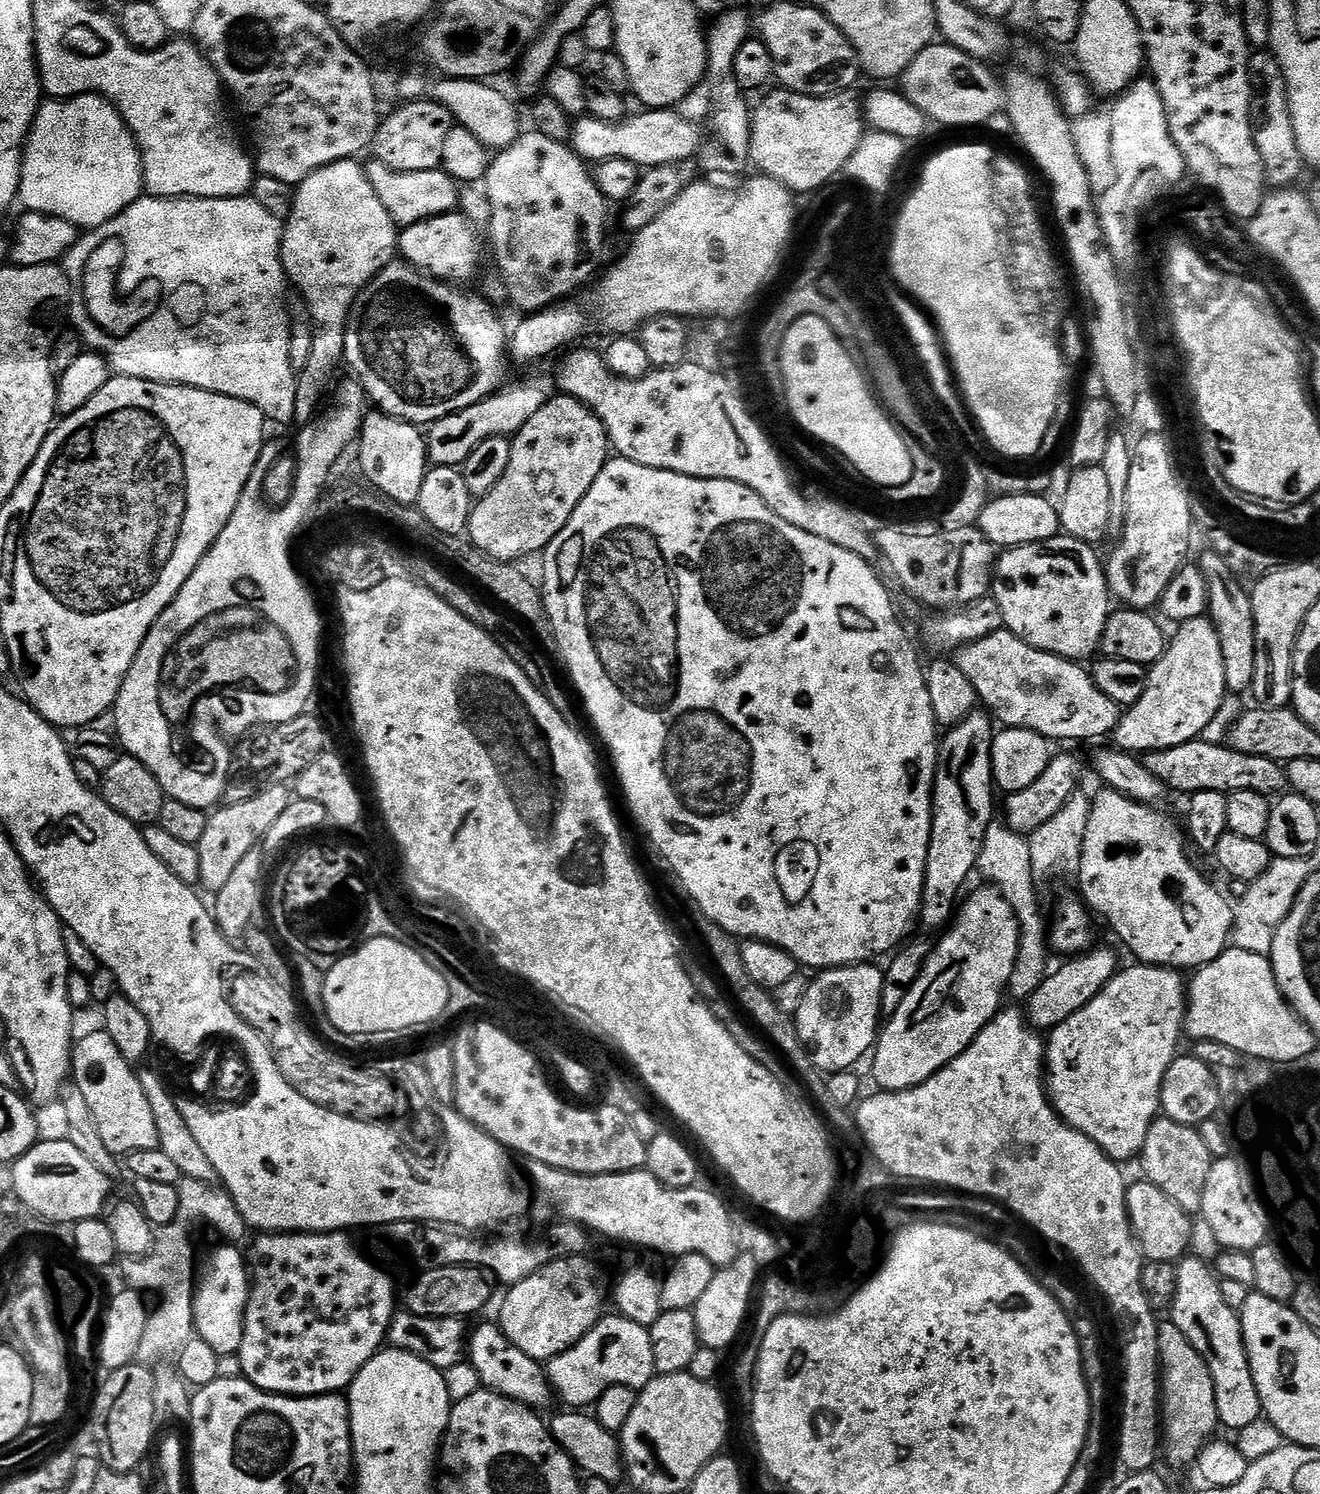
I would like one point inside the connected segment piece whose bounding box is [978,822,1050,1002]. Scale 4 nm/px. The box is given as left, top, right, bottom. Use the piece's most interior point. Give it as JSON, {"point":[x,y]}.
{"point":[1005,859]}

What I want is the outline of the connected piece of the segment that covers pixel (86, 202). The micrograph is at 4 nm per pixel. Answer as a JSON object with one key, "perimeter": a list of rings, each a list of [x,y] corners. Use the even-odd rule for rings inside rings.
{"perimeter":[[[89,94],[71,98],[48,98],[41,103],[32,123],[32,128],[28,131],[28,138],[24,145],[24,160],[20,164],[20,195],[18,200],[21,205],[25,204],[23,207],[27,211],[41,212],[47,216],[62,218],[73,224],[78,230],[91,230],[110,222],[118,214],[122,214],[122,210],[126,210],[135,200],[140,199],[144,191],[144,167],[142,166],[140,147],[136,145],[134,134],[126,126],[120,112],[109,100],[105,100],[103,96]]]}

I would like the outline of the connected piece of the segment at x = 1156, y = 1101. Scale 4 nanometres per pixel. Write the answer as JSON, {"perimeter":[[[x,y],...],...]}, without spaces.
{"perimeter":[[[1137,963],[1136,968],[1125,967],[1117,971],[1116,976],[1107,986],[1096,995],[1089,1004],[1082,1006],[1078,1014],[1066,1018],[1062,1026],[1052,1029],[1046,1040],[1046,1091],[1048,1099],[1051,1100],[1056,1113],[1064,1119],[1065,1124],[1069,1124],[1074,1130],[1086,1134],[1109,1158],[1117,1162],[1132,1160],[1141,1155],[1146,1142],[1146,1134],[1150,1134],[1150,1126],[1158,1119],[1161,1111],[1160,1095],[1162,1094],[1162,1082],[1166,1078],[1166,1070],[1178,1055],[1176,1047],[1180,1044],[1180,1036],[1184,1032],[1184,1013],[1186,1011],[1186,980],[1175,968],[1158,968],[1154,964]]]}

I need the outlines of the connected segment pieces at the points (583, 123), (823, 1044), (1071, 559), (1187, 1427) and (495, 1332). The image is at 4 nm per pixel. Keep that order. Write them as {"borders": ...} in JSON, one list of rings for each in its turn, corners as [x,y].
{"borders":[[[[653,108],[641,113],[641,116],[629,115],[619,122],[595,118],[577,119],[572,128],[572,151],[585,162],[626,158],[626,162],[634,162],[642,170],[667,164],[684,166],[687,160],[697,159],[702,143],[702,128],[700,132],[694,121],[679,116],[679,111],[670,108]]],[[[869,962],[866,964],[851,964],[845,968],[825,968],[819,974],[813,975],[816,977],[811,977],[811,979],[808,980],[808,989],[804,992],[804,997],[798,1006],[798,1010],[794,1014],[794,1019],[796,1022],[796,1029],[800,1035],[800,1041],[802,1041],[804,1048],[808,1051],[808,1057],[812,1059],[812,1064],[816,1068],[820,1069],[821,1073],[831,1074],[834,1072],[846,1072],[855,1069],[857,1067],[855,1064],[858,1063],[864,1055],[867,1057],[869,1053],[873,1051],[874,1045],[878,1039],[878,1029],[882,1024],[880,1003],[882,1002],[882,990],[884,989],[883,971],[881,971],[879,967],[876,969],[876,966],[877,965],[875,963]]],[[[1067,534],[1055,536],[1046,542],[1001,551],[990,592],[1002,610],[1004,628],[1022,638],[1022,642],[1064,660],[1084,662],[1087,656],[1095,657],[1110,615],[1108,577],[1105,565],[1096,557],[1096,551],[1093,545],[1084,544]]],[[[1171,1322],[1160,1324],[1158,1330],[1158,1354],[1160,1355],[1160,1391],[1162,1393],[1162,1452],[1172,1464],[1195,1465],[1200,1452],[1221,1427],[1216,1409],[1214,1378],[1210,1366],[1190,1346],[1190,1338]]],[[[499,1323],[473,1327],[468,1338],[466,1356],[474,1370],[478,1370],[480,1383],[487,1391],[502,1394],[533,1410],[541,1410],[540,1408],[554,1400],[552,1385],[548,1382],[548,1373],[542,1367],[541,1361],[530,1358],[530,1354],[522,1354],[518,1346],[505,1338]]]]}

